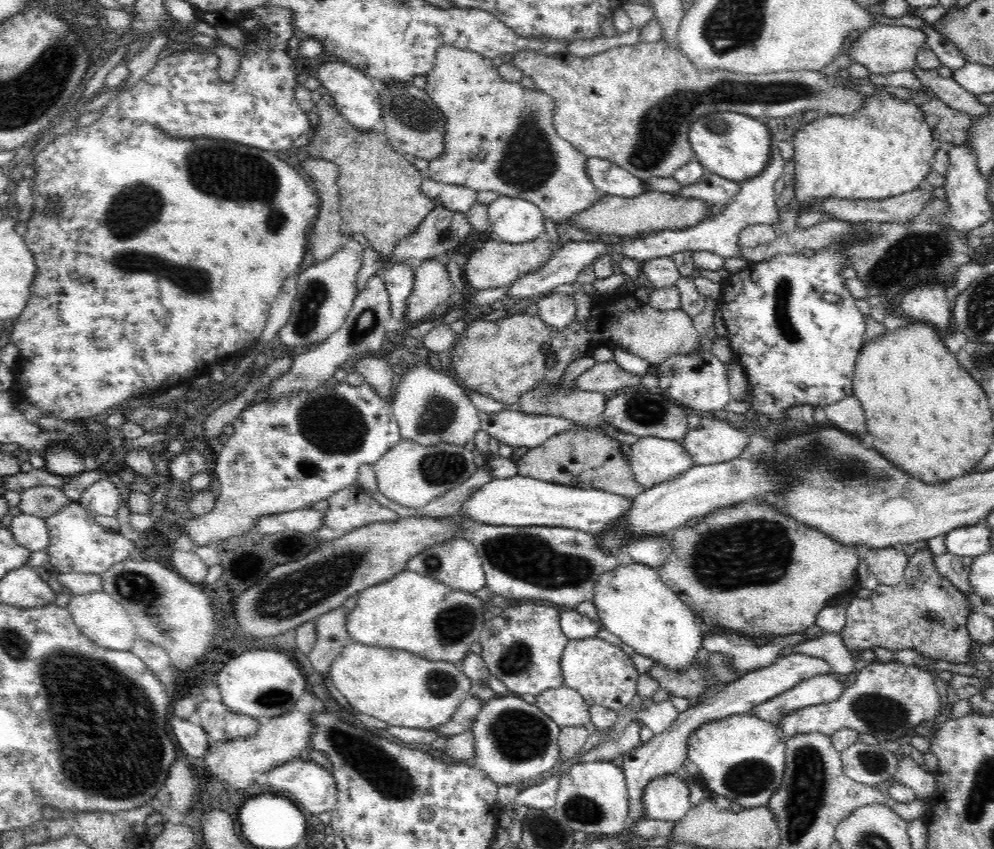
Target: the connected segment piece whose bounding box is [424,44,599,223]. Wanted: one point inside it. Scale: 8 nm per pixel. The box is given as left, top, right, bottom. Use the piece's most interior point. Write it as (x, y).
(498, 136)

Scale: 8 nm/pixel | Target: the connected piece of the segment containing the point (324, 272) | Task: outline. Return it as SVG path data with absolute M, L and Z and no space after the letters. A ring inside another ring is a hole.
M349 238L322 263L309 261L298 273L298 293L288 322L279 330L281 341L289 348L307 349L312 342L326 340L344 326L356 297L356 274L363 263L364 247Z

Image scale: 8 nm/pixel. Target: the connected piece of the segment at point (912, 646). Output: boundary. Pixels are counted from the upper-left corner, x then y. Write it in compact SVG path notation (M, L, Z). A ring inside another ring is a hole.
M925 544L910 549L909 561L905 566L902 580L896 586L879 583L868 598L854 595L847 606L847 618L841 631L846 649L856 659L858 651L885 648L890 651L914 650L930 659L946 660L951 663L964 663L970 660L972 639L967 629L970 604L964 593L944 577L933 561L934 554Z

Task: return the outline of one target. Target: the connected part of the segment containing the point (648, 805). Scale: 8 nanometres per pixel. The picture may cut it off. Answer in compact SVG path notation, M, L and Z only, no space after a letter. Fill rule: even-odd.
M680 773L653 778L645 786L643 803L646 819L679 821L690 806L690 790Z

